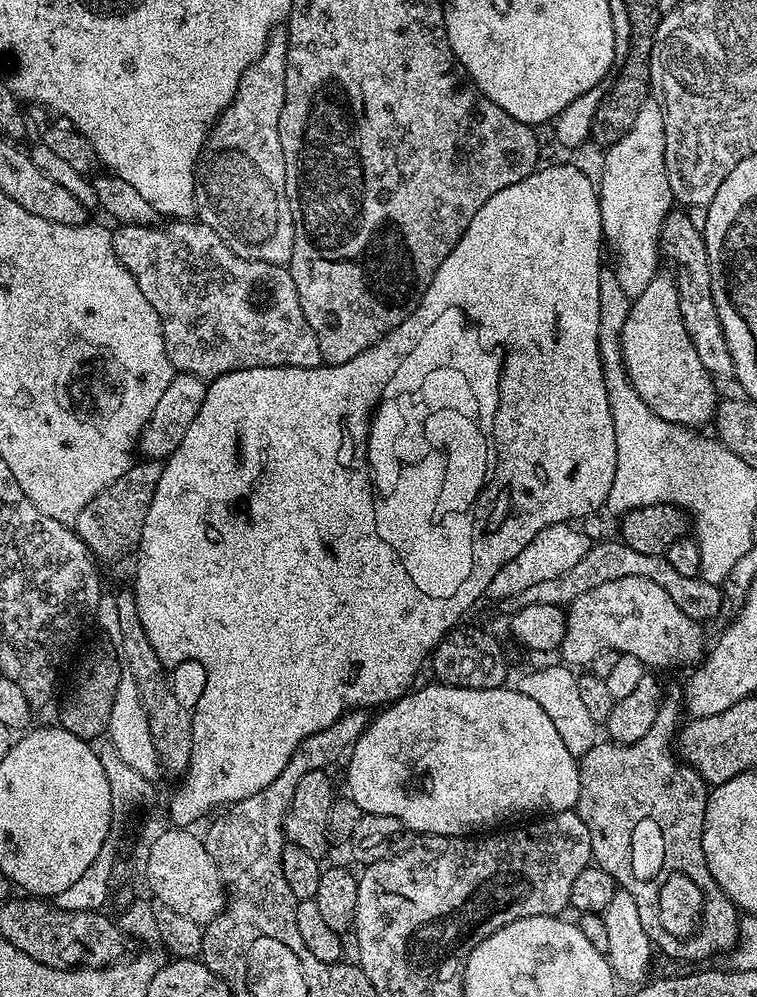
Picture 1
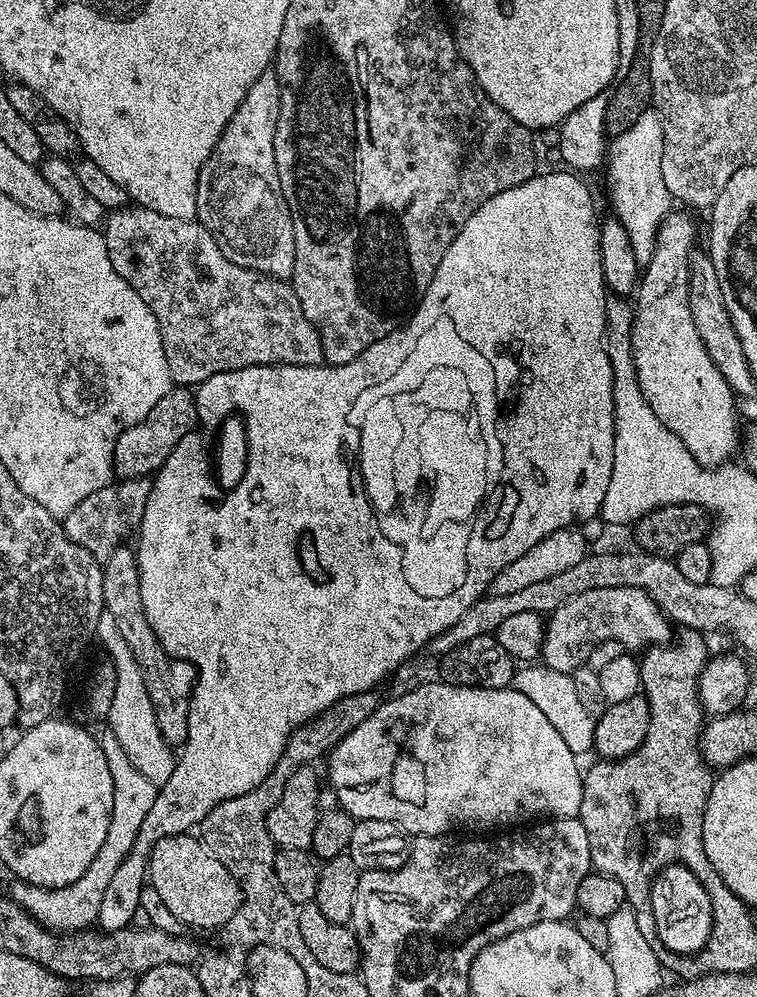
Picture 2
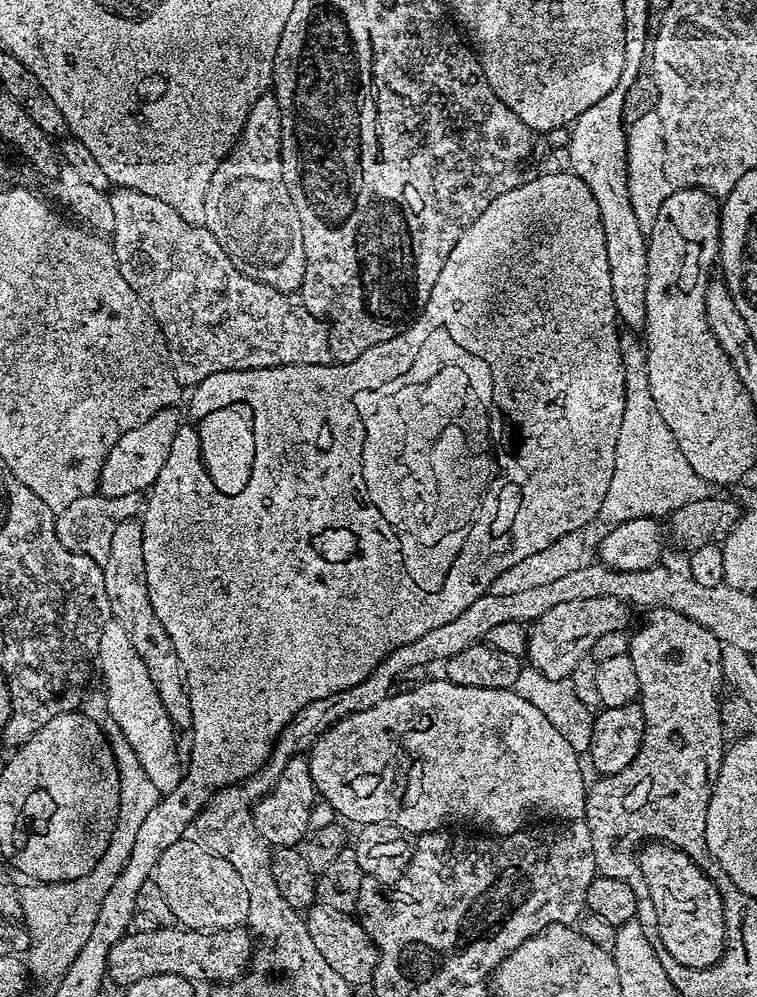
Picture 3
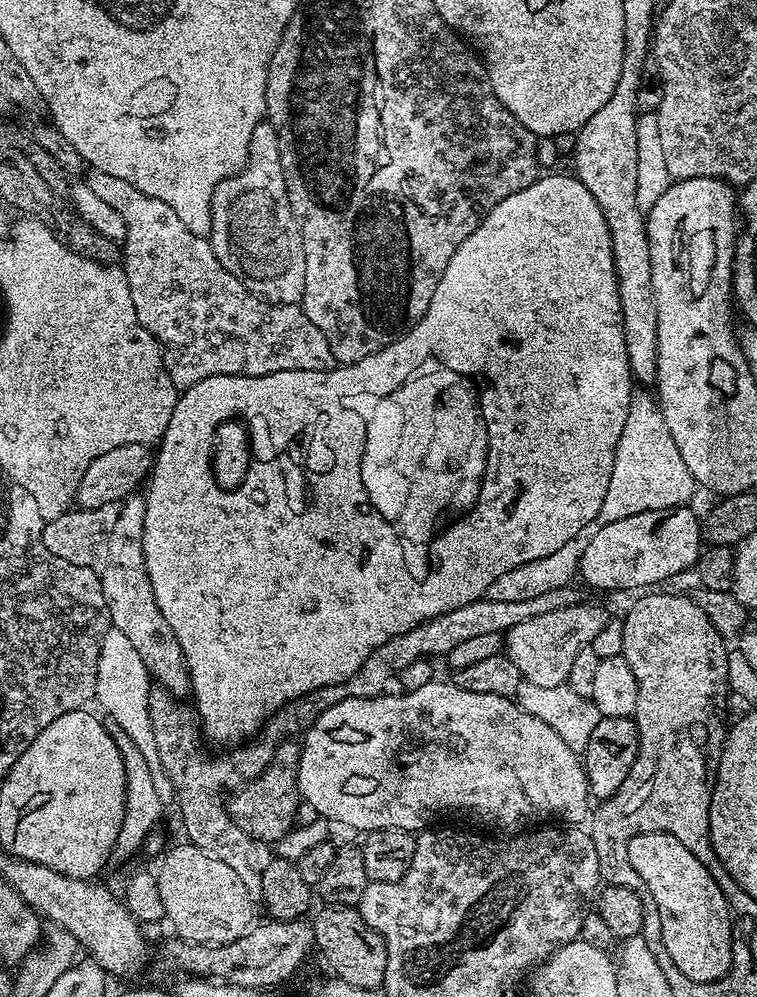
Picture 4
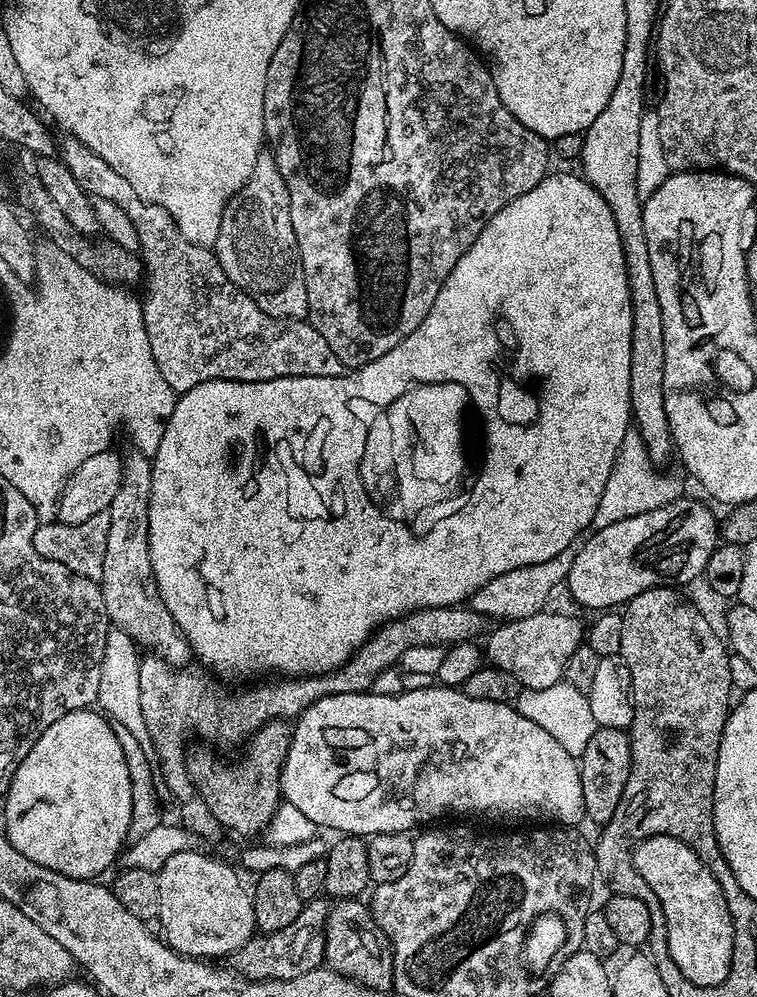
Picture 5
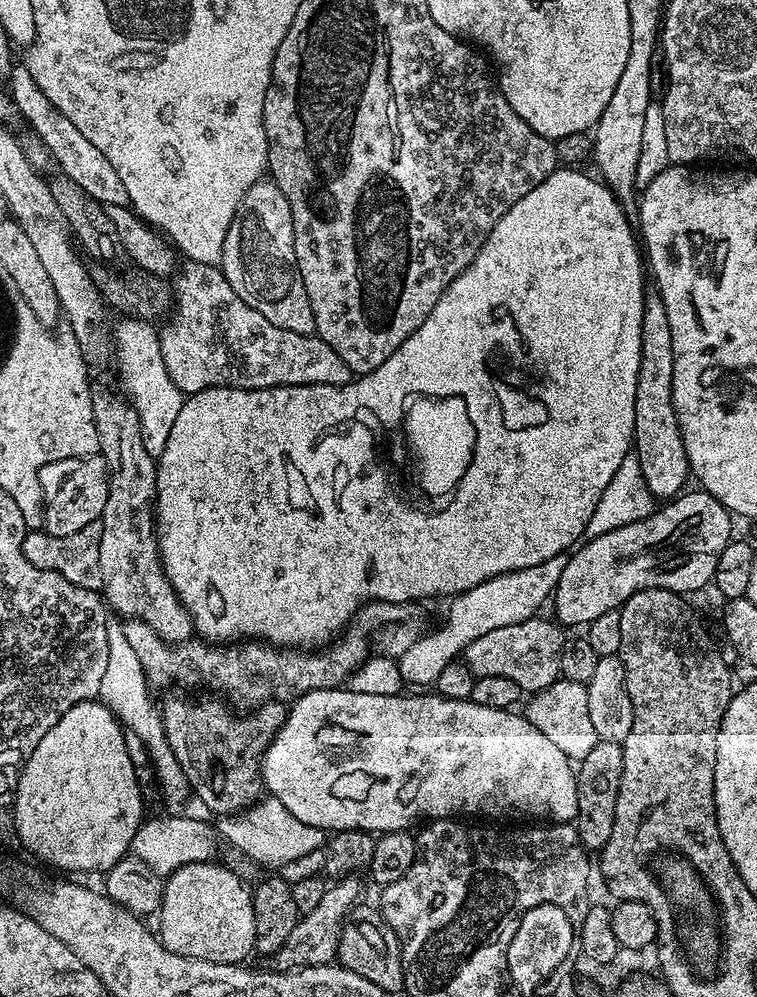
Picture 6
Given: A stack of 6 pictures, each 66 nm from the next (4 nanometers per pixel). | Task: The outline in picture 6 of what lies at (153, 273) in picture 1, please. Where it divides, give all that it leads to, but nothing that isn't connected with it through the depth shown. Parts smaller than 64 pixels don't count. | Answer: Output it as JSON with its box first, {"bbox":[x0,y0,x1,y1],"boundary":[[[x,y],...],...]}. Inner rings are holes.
{"bbox":[6,63,354,394],"boundary":[[[17,63],[12,73],[7,76],[6,84],[8,84],[6,91],[14,102],[19,119],[21,121],[24,119],[32,127],[29,129],[46,146],[46,150],[52,155],[55,167],[63,175],[68,176],[70,182],[82,186],[82,190],[86,190],[86,194],[90,194],[90,198],[94,198],[100,204],[129,206],[126,186],[122,186],[118,170],[114,170],[106,154],[102,154],[98,146],[89,142],[83,136],[82,130],[78,130],[78,126],[74,126],[74,122],[70,122],[70,118],[66,118],[66,114],[62,114],[62,110],[58,110],[58,106],[54,106],[54,102],[50,102],[46,94],[42,94],[42,90],[38,90],[34,74],[30,74],[27,63]],[[193,262],[185,263],[185,265],[185,268],[183,265],[175,273],[174,279],[171,281],[170,287],[174,293],[174,307],[167,319],[163,321],[163,324],[165,323],[164,328],[159,329],[162,362],[166,362],[166,374],[170,374],[170,379],[174,381],[174,386],[178,386],[180,392],[191,394],[201,392],[207,388],[273,388],[274,386],[290,386],[291,384],[342,386],[343,384],[349,384],[353,380],[354,373],[350,370],[350,366],[346,366],[346,362],[342,362],[342,358],[338,358],[338,354],[334,354],[334,350],[330,350],[330,346],[325,340],[321,340],[315,334],[307,336],[306,334],[294,334],[294,330],[282,330],[282,326],[274,326],[274,322],[262,318],[262,314],[258,314],[258,310],[246,306],[246,302],[242,302],[242,298],[238,298],[238,294],[234,294],[234,286],[230,286],[230,282],[226,282],[226,278],[219,267],[212,264],[195,264]]]}

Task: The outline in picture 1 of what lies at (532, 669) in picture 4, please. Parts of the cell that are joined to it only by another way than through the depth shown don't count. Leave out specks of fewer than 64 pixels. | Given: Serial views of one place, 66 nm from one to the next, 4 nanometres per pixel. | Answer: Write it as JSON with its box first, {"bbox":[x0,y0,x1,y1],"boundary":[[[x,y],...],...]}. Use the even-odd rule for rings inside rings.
{"bbox":[558,576,706,669],"boundary":[[[637,576],[614,578],[614,582],[602,582],[602,586],[586,590],[586,594],[578,594],[578,598],[567,605],[565,636],[558,656],[568,666],[591,665],[593,658],[603,652],[633,656],[649,669],[676,668],[679,664],[692,666],[706,652],[704,632],[700,628],[703,628],[701,621],[682,614],[658,582]]]}

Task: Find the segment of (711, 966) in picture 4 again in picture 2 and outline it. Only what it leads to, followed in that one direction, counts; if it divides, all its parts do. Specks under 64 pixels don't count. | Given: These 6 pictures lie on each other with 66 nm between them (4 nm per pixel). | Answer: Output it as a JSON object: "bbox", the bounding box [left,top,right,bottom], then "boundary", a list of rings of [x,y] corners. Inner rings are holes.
{"bbox":[651,864,713,955],"boundary":[[[669,864],[657,873],[651,888],[651,910],[663,945],[680,955],[697,955],[709,940],[713,924],[712,903],[705,887],[688,867]]]}

